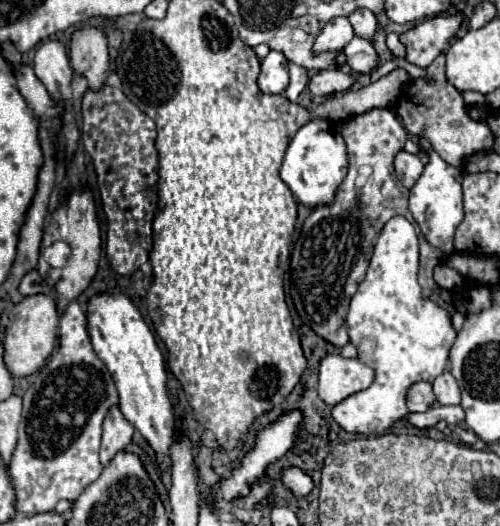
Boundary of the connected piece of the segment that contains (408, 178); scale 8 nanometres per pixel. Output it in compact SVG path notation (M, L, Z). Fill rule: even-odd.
M401 150L395 156L395 174L405 188L413 188L415 182L419 180L419 176L423 174L423 164L417 156Z

